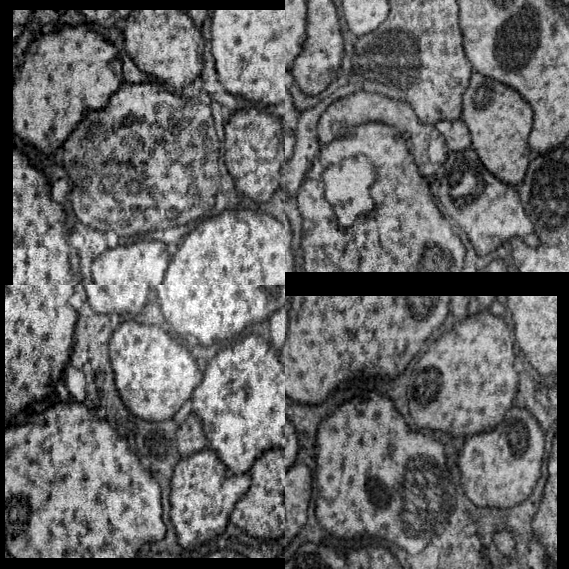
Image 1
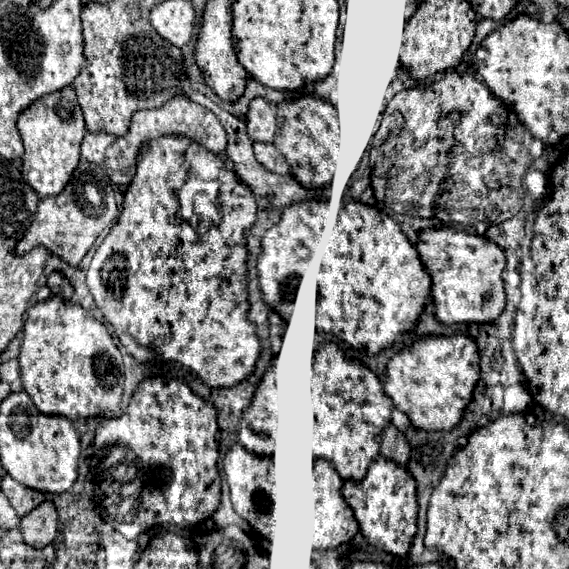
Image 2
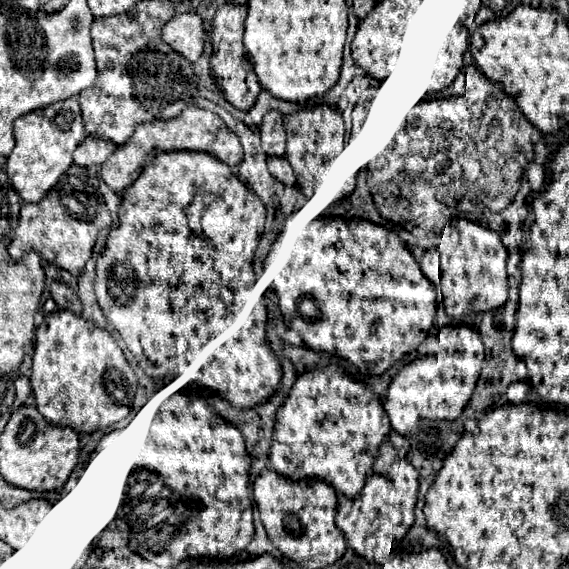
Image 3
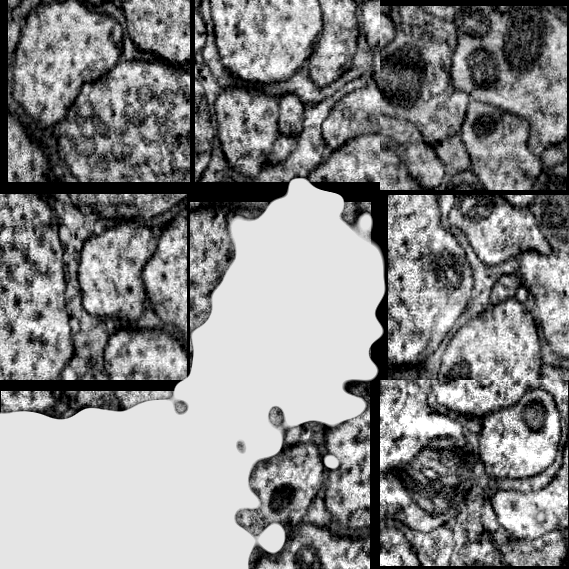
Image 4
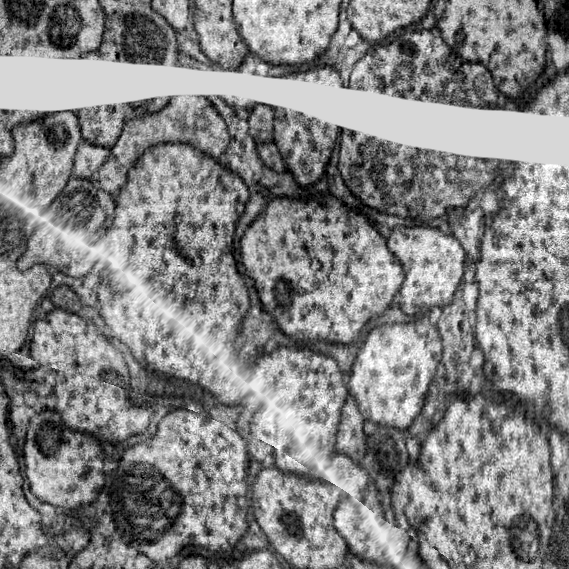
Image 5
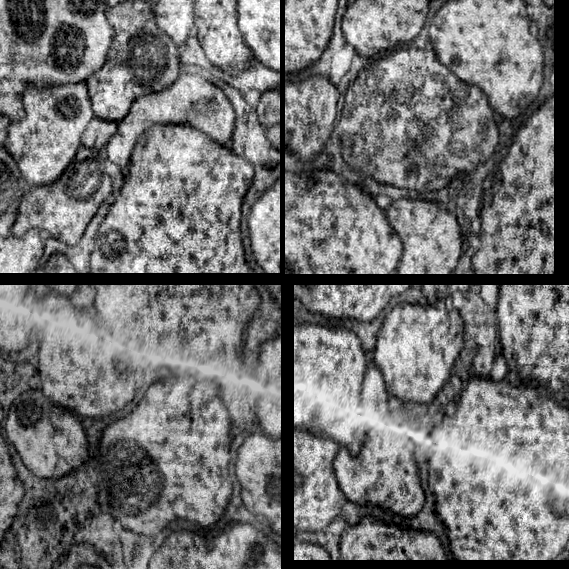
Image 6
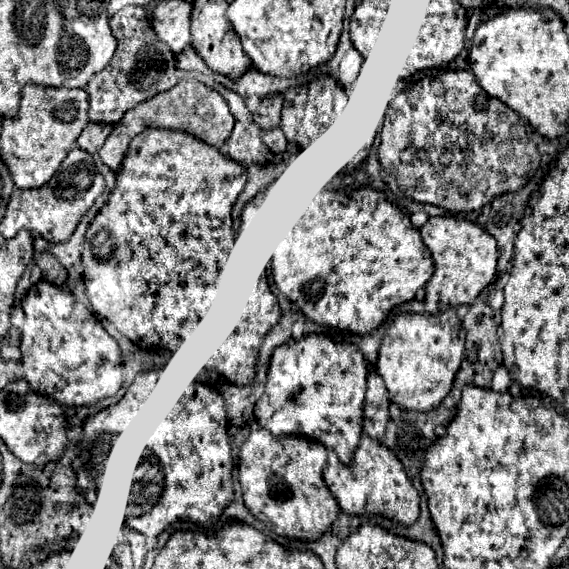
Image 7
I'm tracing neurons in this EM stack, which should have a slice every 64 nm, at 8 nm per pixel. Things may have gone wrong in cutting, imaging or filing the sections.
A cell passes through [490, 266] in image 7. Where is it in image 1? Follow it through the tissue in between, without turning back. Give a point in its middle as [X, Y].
[127, 278]

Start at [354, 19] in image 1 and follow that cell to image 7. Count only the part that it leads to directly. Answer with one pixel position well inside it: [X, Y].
[171, 18]

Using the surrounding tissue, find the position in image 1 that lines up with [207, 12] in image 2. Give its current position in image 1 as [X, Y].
[333, 3]

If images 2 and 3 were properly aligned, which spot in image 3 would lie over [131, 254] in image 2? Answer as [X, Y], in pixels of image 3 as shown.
[140, 268]

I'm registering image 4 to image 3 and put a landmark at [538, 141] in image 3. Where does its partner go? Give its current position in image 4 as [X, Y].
[55, 139]

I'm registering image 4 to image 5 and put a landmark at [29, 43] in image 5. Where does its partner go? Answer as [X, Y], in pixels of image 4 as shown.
[519, 85]

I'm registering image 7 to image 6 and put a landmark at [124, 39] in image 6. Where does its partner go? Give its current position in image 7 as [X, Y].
[126, 47]

